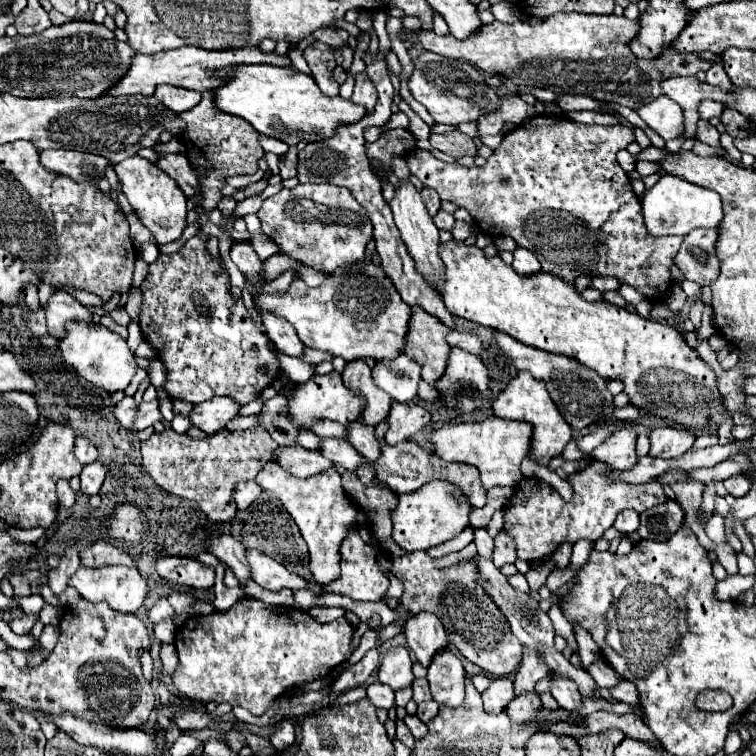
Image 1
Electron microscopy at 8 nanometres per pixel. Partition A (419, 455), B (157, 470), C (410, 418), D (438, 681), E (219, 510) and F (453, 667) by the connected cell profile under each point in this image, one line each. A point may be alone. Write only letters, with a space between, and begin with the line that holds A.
A
B E
C
D F

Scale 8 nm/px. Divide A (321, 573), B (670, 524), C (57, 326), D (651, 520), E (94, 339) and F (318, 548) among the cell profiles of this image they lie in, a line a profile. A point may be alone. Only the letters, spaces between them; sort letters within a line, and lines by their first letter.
A F
B D
C
E

